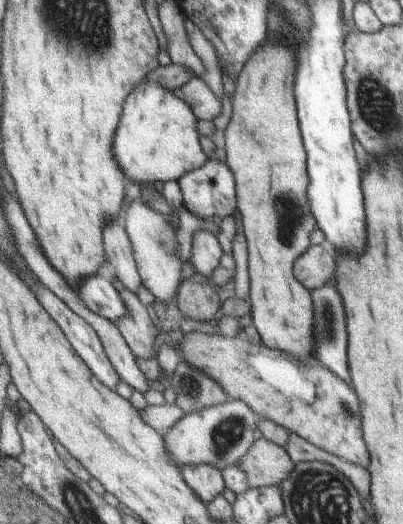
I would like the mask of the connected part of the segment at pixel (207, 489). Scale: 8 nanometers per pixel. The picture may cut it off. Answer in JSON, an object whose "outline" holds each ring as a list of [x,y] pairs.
{"outline":[[[199,465],[181,468],[181,476],[187,486],[201,498],[204,505],[208,505],[217,495],[221,495],[225,488],[221,470],[213,465]]]}

